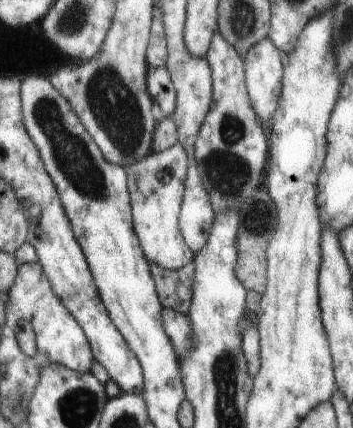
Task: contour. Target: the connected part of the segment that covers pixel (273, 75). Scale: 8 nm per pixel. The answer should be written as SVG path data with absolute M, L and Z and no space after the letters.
M265 39L251 47L243 59L247 63L245 81L253 111L261 121L271 121L283 91L281 81L285 71L285 53Z

